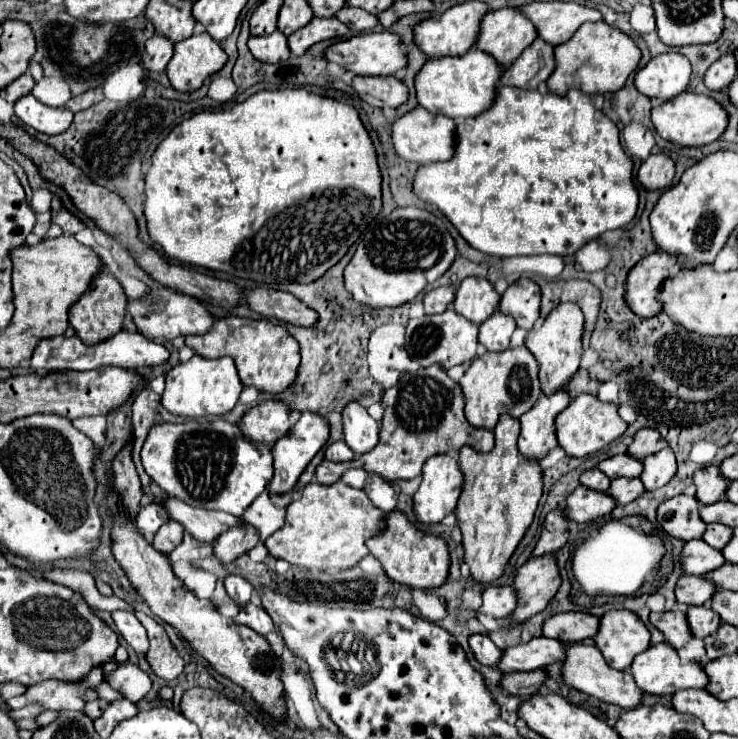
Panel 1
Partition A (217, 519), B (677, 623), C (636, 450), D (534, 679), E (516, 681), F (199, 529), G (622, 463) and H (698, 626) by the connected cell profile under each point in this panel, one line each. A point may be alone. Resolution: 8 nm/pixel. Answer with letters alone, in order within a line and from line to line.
A F
B
C
D E
G
H

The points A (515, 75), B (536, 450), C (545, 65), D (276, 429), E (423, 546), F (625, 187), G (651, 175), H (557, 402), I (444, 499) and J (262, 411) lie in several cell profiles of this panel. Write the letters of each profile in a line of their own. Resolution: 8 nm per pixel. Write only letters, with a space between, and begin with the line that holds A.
A C
B H
D J
E
F
G
I

